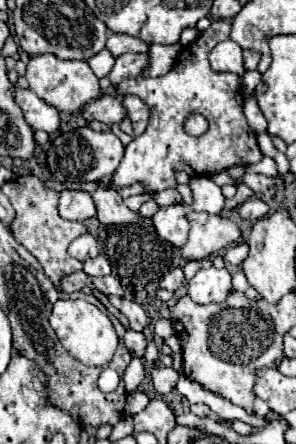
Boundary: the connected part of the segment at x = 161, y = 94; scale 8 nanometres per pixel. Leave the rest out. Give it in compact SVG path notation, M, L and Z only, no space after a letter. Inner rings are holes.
M214 20L208 30L204 30L198 40L190 46L184 46L178 54L172 70L160 78L138 76L122 80L116 86L116 94L134 94L144 100L150 108L150 122L144 134L134 136L126 146L126 154L112 174L114 186L130 186L134 182L146 184L148 192L157 193L165 189L175 189L176 170L184 170L188 176L204 176L214 170L224 170L232 164L254 164L262 158L262 152L256 142L256 134L246 124L242 114L242 86L240 78L232 72L216 74L208 64L208 54L218 42L230 38L230 22ZM200 112L208 118L208 132L194 138L188 136L182 128L182 122L188 114Z

